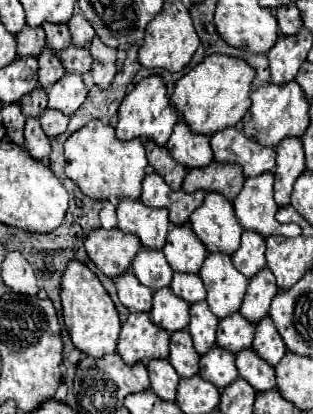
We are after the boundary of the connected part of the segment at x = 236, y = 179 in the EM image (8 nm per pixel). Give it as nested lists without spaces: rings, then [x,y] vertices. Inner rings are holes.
[[[213,160],[209,166],[187,170],[183,190],[185,192],[195,192],[199,188],[205,192],[215,190],[233,200],[241,192],[243,182],[245,182],[243,168],[239,168],[237,164],[219,164]]]

